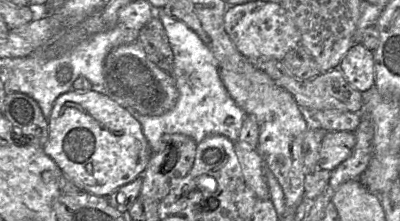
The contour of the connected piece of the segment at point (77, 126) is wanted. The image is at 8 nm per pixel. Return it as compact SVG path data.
M70 90L61 94L54 102L48 119L48 139L43 151L82 191L108 197L121 186L142 176L153 151L144 135L140 122L102 90Z

